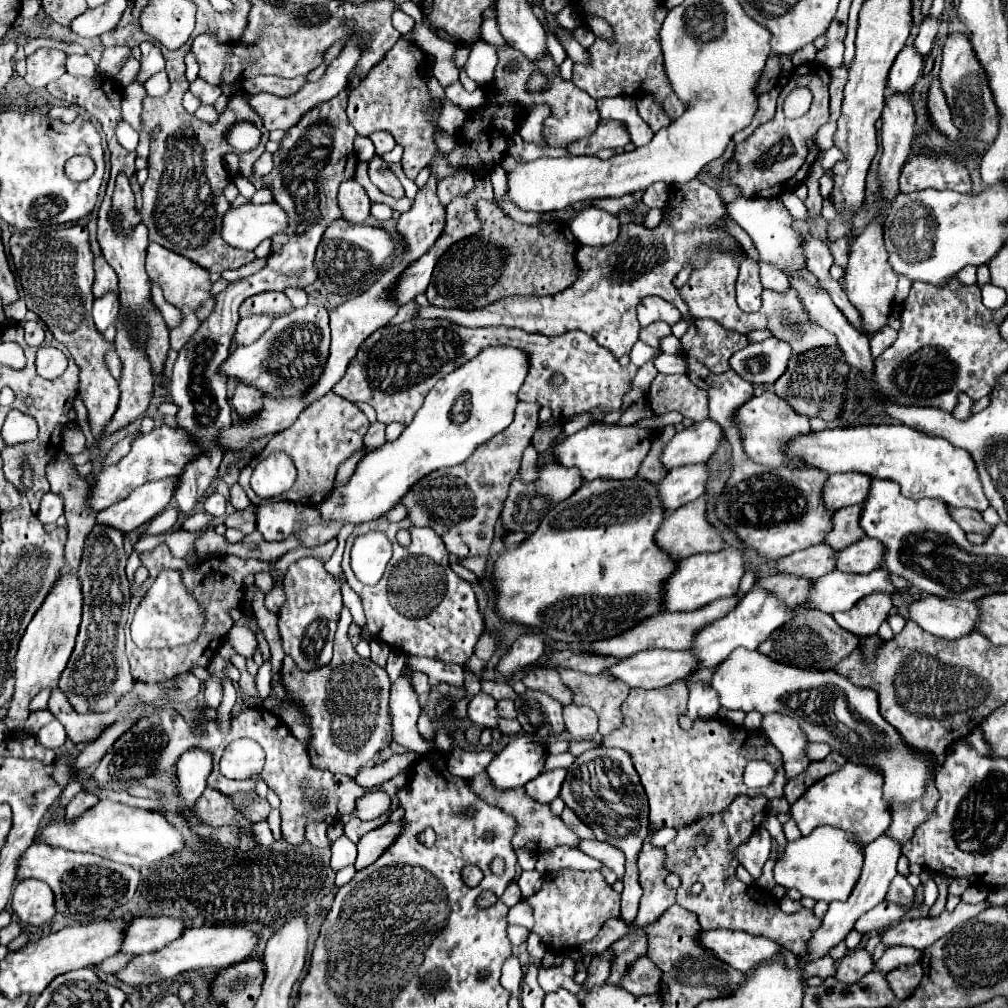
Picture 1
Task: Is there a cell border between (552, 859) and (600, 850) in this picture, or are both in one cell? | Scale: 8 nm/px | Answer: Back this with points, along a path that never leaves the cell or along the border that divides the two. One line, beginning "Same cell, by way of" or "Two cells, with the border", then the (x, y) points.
Two cells, with the border (577, 847), (587, 856), (592, 856), (603, 862), (605, 867)

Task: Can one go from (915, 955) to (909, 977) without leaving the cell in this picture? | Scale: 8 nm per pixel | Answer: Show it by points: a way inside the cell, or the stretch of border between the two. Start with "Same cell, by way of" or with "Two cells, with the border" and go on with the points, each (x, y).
Two cells, with the border (886, 975), (889, 972), (891, 972), (891, 970), (920, 963)

